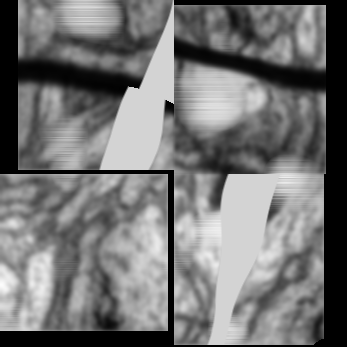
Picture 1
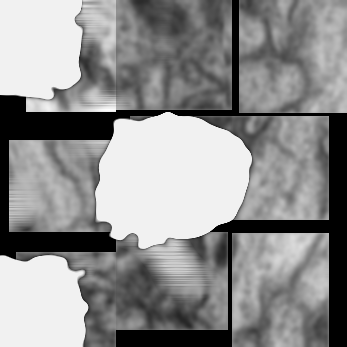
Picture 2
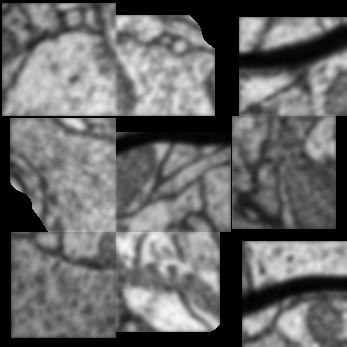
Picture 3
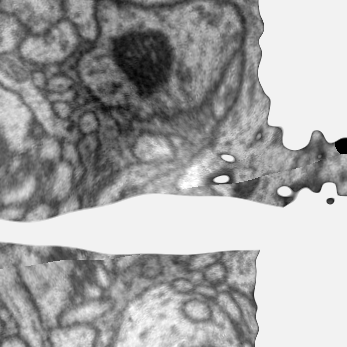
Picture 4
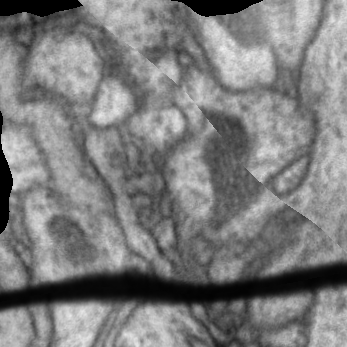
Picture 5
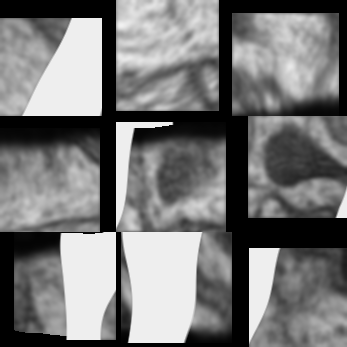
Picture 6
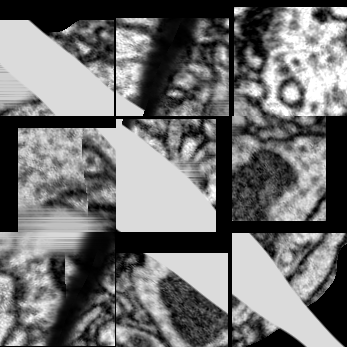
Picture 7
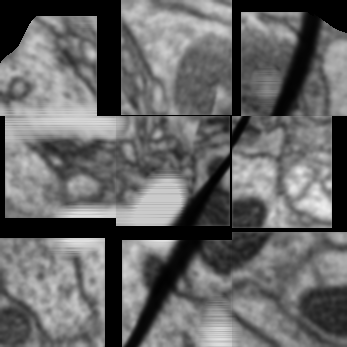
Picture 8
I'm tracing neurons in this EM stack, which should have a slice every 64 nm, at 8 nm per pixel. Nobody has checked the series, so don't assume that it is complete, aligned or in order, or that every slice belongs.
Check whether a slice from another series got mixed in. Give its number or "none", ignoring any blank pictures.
3

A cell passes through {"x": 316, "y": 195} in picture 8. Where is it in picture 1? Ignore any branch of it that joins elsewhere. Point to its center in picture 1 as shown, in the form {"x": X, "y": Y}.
{"x": 307, "y": 36}

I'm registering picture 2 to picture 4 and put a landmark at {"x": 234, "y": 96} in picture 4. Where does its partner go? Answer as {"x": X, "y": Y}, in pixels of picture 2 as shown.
{"x": 262, "y": 125}

